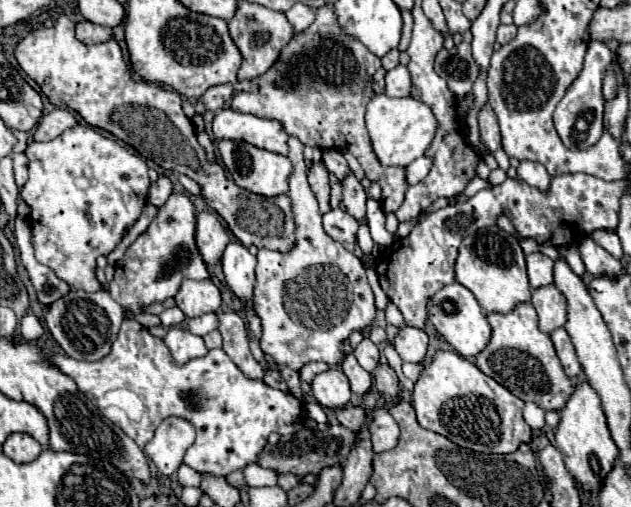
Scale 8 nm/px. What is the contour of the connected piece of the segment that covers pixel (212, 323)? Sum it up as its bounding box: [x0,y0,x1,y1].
[188,314,218,336]

